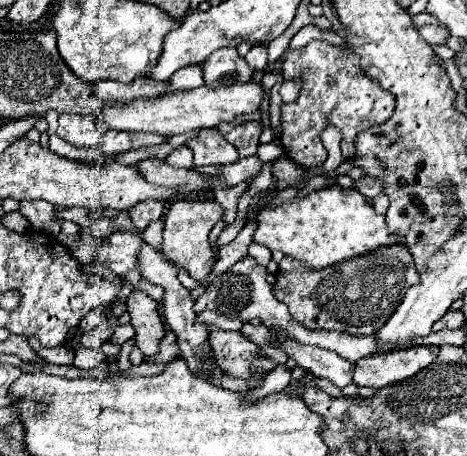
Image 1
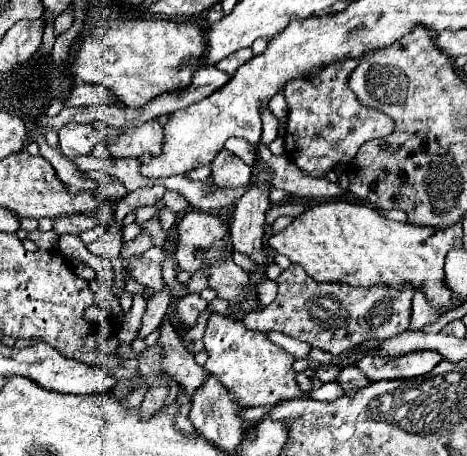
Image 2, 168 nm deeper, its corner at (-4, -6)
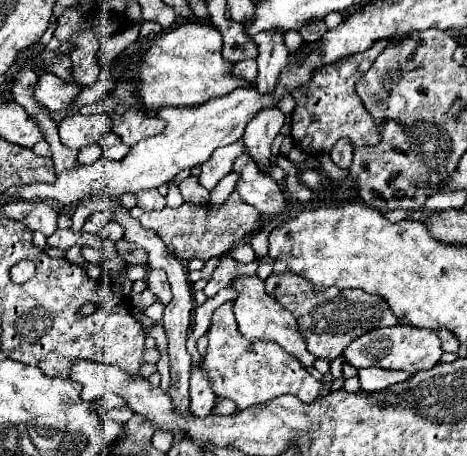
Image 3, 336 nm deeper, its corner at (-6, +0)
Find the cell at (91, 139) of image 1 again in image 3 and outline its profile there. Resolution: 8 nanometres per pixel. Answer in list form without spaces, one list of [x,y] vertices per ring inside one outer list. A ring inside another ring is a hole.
[[[71,115],[59,123],[61,143],[69,149],[81,149],[85,145],[97,143],[109,129],[107,115]]]

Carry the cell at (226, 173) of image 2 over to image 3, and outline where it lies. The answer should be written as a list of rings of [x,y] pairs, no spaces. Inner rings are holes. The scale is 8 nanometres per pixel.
[[[241,153],[235,159],[233,171],[239,175],[235,191],[245,203],[253,205],[263,217],[281,215],[285,211],[287,201],[281,187],[271,177],[263,177],[259,169],[255,169],[255,161],[251,161],[247,153]]]

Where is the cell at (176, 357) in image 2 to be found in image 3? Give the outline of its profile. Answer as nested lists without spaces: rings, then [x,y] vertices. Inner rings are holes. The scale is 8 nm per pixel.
[[[193,365],[191,369],[189,395],[191,395],[191,413],[197,417],[209,415],[211,409],[215,407],[217,395],[211,391],[211,381],[201,365]]]

